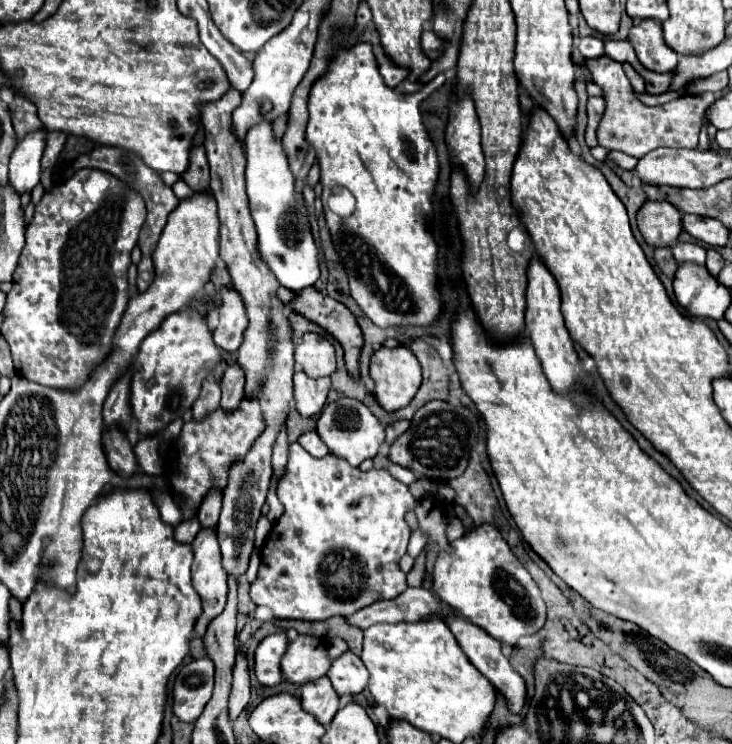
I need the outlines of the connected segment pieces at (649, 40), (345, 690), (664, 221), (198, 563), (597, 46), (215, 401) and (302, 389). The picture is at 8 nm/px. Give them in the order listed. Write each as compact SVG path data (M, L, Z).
M642 20L638 26L632 26L630 34L628 34L630 44L634 46L634 52L638 56L638 60L652 72L672 72L672 68L676 68L678 62L678 54L666 46L664 38L662 38L662 24L658 20Z
M344 652L340 658L336 658L326 676L330 678L338 696L360 694L368 684L368 670L352 652Z
M646 200L638 210L638 228L652 248L668 248L682 232L682 214L670 202Z
M200 530L192 542L194 564L192 564L192 586L202 600L202 614L194 626L194 632L204 636L208 624L222 614L226 606L226 572L222 568L220 546L214 530Z
M580 38L578 40L578 50L584 58L594 58L604 54L604 42L598 38Z
M204 380L200 396L192 406L194 420L202 420L202 416L206 416L208 412L214 412L214 406L218 406L218 404L220 404L220 386L218 386L218 382Z
M304 372L294 374L294 398L296 410L302 416L316 416L322 412L326 404L326 396L330 392L330 378L310 378Z

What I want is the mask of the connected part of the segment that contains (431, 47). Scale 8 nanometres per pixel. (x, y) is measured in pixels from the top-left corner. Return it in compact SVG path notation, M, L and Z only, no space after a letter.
M424 30L422 34L422 48L424 48L424 54L428 54L428 58L438 58L440 52L442 52L442 46L444 46L444 40L440 40L432 30Z

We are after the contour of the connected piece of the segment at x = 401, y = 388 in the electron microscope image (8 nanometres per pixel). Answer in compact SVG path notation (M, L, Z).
M392 344L382 346L378 352L374 352L370 360L370 378L374 380L374 398L386 412L396 412L410 404L416 390L422 382L422 370L418 358L404 346L404 344Z

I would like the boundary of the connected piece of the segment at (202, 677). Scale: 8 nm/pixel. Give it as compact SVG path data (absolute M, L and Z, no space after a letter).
M198 658L182 666L174 682L174 714L182 722L196 722L196 718L200 718L204 706L212 698L212 690L214 690L214 664L210 658Z

